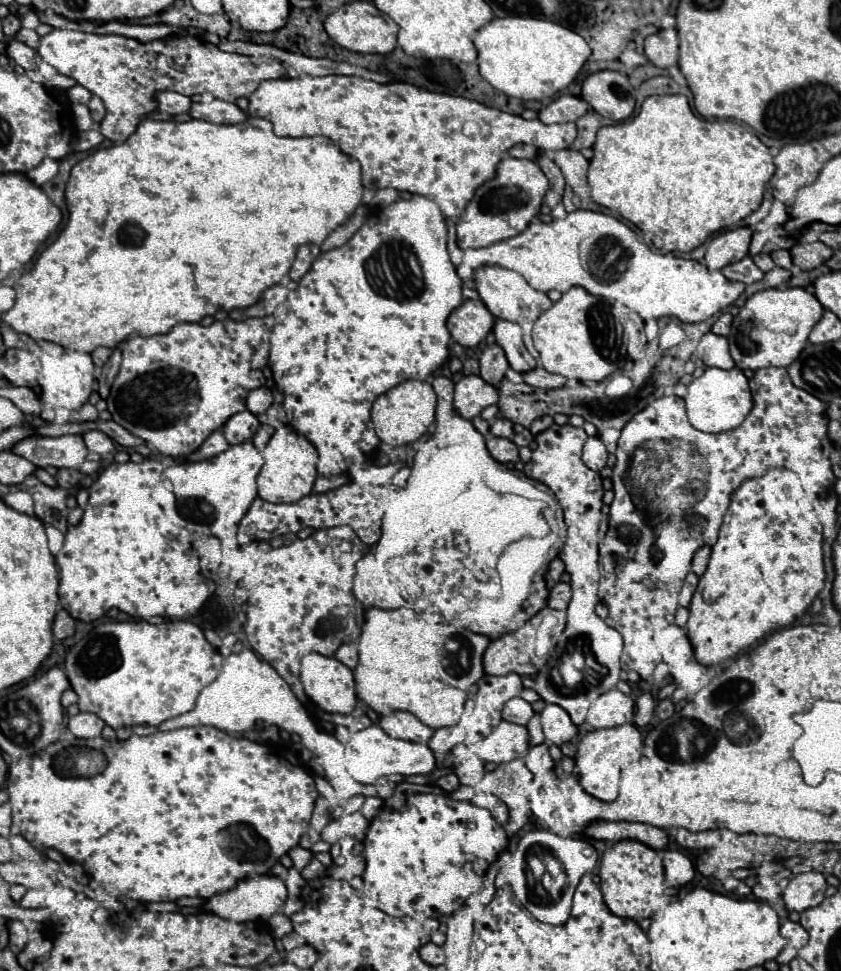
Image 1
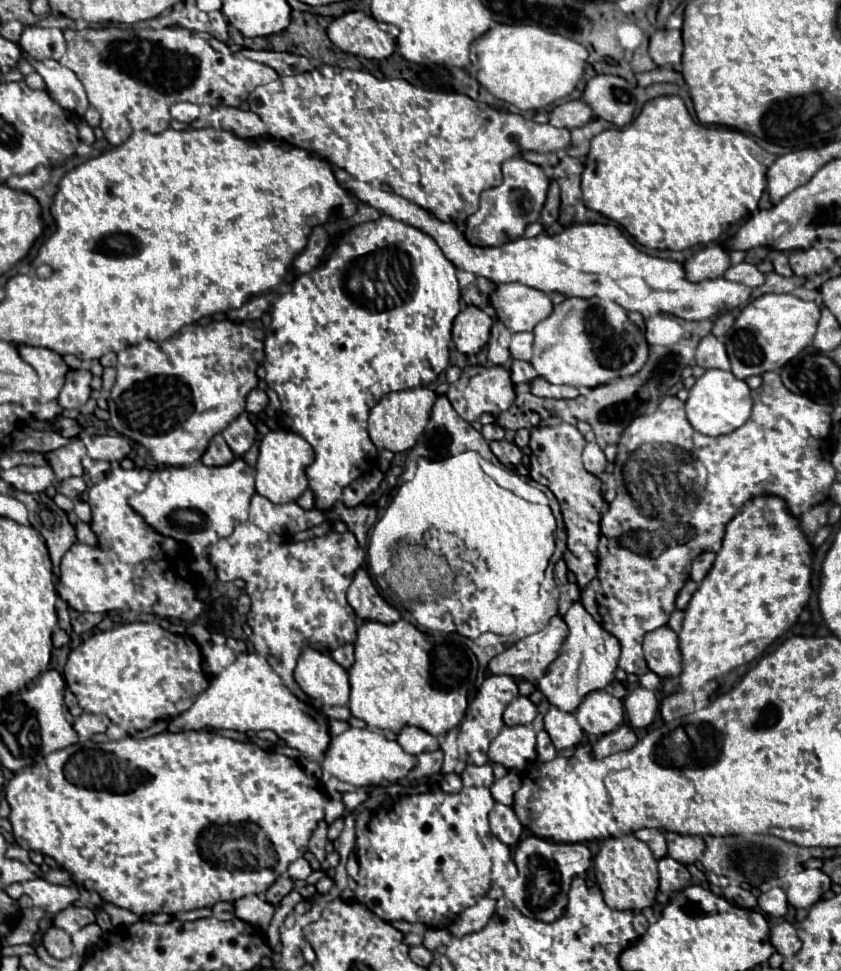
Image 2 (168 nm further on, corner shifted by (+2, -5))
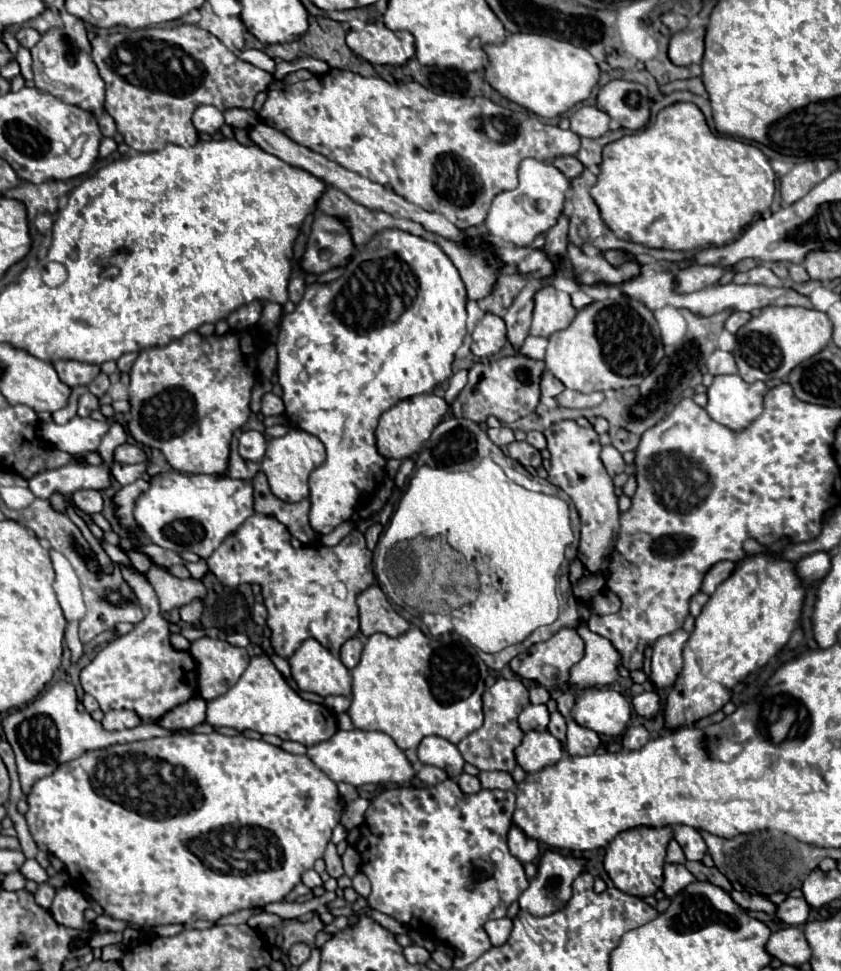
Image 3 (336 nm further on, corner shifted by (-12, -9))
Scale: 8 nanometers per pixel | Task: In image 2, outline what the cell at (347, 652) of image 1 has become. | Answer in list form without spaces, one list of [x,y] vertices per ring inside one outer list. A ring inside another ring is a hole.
[[[345,644],[345,646],[339,646],[337,650],[333,650],[331,652],[331,656],[345,668],[345,670],[349,670],[351,666],[353,666],[353,662],[355,662],[355,654],[353,654],[353,644]]]

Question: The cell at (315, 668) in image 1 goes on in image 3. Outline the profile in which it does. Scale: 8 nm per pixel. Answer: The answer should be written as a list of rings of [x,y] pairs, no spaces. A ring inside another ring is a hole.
[[[315,638],[305,640],[293,656],[287,658],[291,676],[299,690],[315,692],[319,696],[349,696],[351,674],[343,662],[323,648]]]

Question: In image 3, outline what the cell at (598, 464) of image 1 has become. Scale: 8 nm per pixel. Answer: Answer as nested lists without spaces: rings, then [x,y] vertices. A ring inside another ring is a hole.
[[[603,446],[603,452],[601,452],[601,460],[609,472],[609,476],[617,476],[625,470],[625,462],[623,462],[623,456],[619,450],[615,450],[613,446]]]

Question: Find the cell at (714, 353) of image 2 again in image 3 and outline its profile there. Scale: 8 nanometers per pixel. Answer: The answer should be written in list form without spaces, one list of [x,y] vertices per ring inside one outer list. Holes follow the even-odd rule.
[[[715,350],[715,352],[707,358],[707,370],[709,370],[711,376],[737,374],[737,366],[735,366],[735,360],[733,360],[733,354]]]

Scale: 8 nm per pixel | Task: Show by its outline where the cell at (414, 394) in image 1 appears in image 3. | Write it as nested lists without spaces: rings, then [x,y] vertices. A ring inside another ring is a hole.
[[[419,394],[413,398],[401,400],[399,404],[383,412],[379,418],[379,426],[375,430],[379,454],[385,458],[399,458],[399,460],[419,454],[427,438],[431,436],[433,428],[443,420],[447,410],[449,410],[449,404],[435,394]]]

